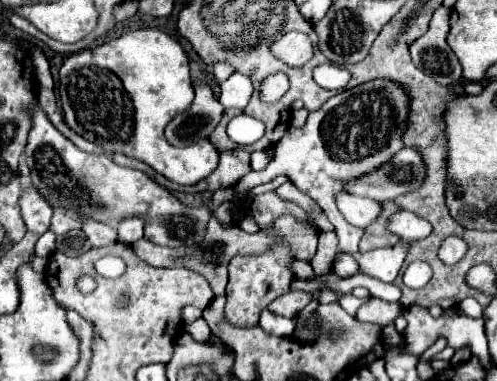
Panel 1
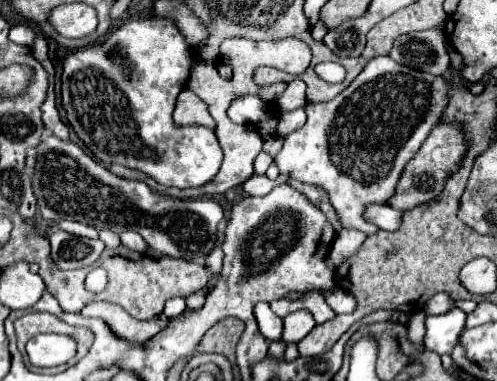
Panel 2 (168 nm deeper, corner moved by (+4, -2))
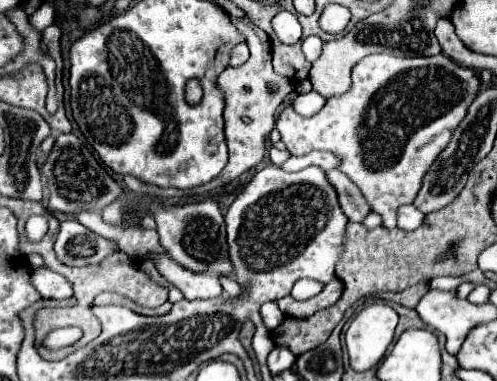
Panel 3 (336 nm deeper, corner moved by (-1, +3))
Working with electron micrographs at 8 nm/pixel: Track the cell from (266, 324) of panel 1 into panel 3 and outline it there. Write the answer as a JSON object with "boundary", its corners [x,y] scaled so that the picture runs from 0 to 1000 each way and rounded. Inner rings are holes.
{"boundary":[[[533,795],[529,806],[525,806],[525,832],[529,832],[529,848],[533,848],[533,858],[545,869],[545,864],[553,864],[569,837],[573,837],[573,827],[565,822],[565,811],[557,806],[557,795]]]}

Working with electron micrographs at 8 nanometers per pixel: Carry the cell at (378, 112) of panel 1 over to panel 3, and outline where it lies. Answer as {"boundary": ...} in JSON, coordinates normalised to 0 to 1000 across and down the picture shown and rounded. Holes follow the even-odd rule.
{"boundary":[[[891,139],[871,150],[791,150],[738,144],[706,181],[706,228],[682,255],[662,255],[654,281],[630,307],[606,307],[586,276],[573,276],[557,307],[557,344],[586,407],[618,407],[626,396],[666,396],[686,412],[690,449],[742,528],[746,549],[771,570],[771,596],[799,596],[799,549],[827,538],[847,496],[851,459],[863,433],[907,370],[911,344],[936,312],[944,276],[964,244],[968,213],[960,186],[920,171]]]}

